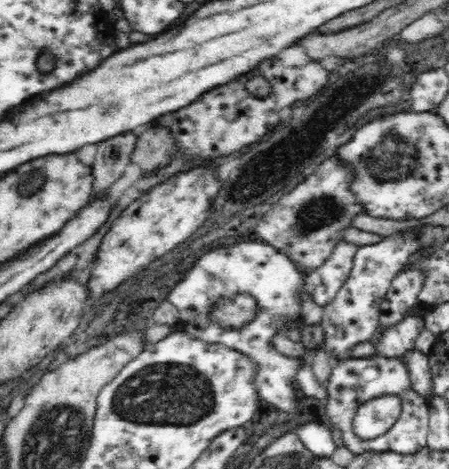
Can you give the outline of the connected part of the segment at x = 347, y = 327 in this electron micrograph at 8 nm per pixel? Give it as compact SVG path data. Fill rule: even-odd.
M424 227L408 228L399 233L389 235L376 244L366 244L357 248L352 260L352 268L338 294L324 307L322 314L322 330L324 348L332 352L336 360L344 356L346 350L358 343L374 340L374 334L380 332L379 306L404 265L408 265L410 254L420 251L420 241L415 235L421 234Z

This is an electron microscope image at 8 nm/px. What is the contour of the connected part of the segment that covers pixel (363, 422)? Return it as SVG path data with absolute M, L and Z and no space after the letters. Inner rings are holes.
M384 394L364 402L353 418L353 433L360 440L372 440L386 434L398 420L401 400L393 394Z

